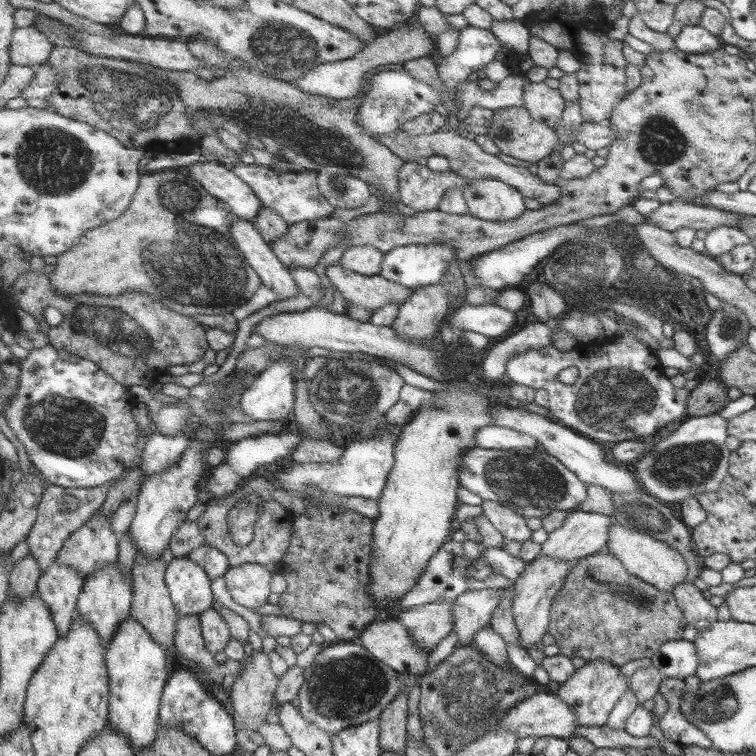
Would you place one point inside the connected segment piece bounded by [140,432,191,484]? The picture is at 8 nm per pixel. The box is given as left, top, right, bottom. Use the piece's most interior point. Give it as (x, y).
(162, 450)

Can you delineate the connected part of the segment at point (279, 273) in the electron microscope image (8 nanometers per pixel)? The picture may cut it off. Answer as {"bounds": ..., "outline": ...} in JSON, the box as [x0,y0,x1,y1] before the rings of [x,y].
{"bounds":[231,214,300,301],"outline":[[[232,214],[231,237],[243,251],[247,263],[260,275],[263,286],[272,289],[280,301],[300,294],[291,272],[277,259],[254,223]]]}

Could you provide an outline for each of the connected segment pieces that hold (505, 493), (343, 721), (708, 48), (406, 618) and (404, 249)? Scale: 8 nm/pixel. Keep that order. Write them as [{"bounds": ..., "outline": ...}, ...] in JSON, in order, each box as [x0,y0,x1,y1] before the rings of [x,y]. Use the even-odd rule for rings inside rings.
[{"bounds":[459,447,588,518],"outline":[[[474,447],[464,455],[459,479],[464,488],[475,492],[483,500],[499,502],[524,518],[542,518],[554,510],[576,511],[588,498],[587,484],[555,455],[540,448],[486,450]]]},{"bounds":[298,641,422,735],"outline":[[[356,641],[324,645],[314,663],[304,669],[304,683],[298,692],[299,712],[304,720],[333,735],[378,720],[401,693],[410,693],[414,686],[420,686],[422,676],[392,671]]]},{"bounds":[674,25,720,54],"outline":[[[684,25],[674,42],[678,50],[688,54],[706,54],[720,48],[720,40],[700,25]]]},{"bounds":[397,600,454,649],"outline":[[[439,600],[424,606],[414,606],[401,612],[397,621],[411,632],[420,649],[434,649],[440,641],[448,637],[453,628],[451,608],[454,600]]]},{"bounds":[379,244,455,290],"outline":[[[420,244],[397,246],[384,254],[382,270],[379,275],[392,283],[416,290],[419,287],[428,287],[441,283],[447,266],[455,258],[455,249],[445,244]]]}]

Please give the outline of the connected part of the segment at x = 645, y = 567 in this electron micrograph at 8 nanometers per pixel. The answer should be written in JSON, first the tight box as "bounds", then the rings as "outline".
{"bounds":[605,522,689,593],"outline":[[[613,522],[605,549],[619,558],[633,575],[644,579],[644,582],[652,583],[652,586],[659,587],[660,590],[672,593],[676,585],[686,581],[689,567],[686,559],[680,556],[679,551],[642,531],[630,530],[620,523]]]}

